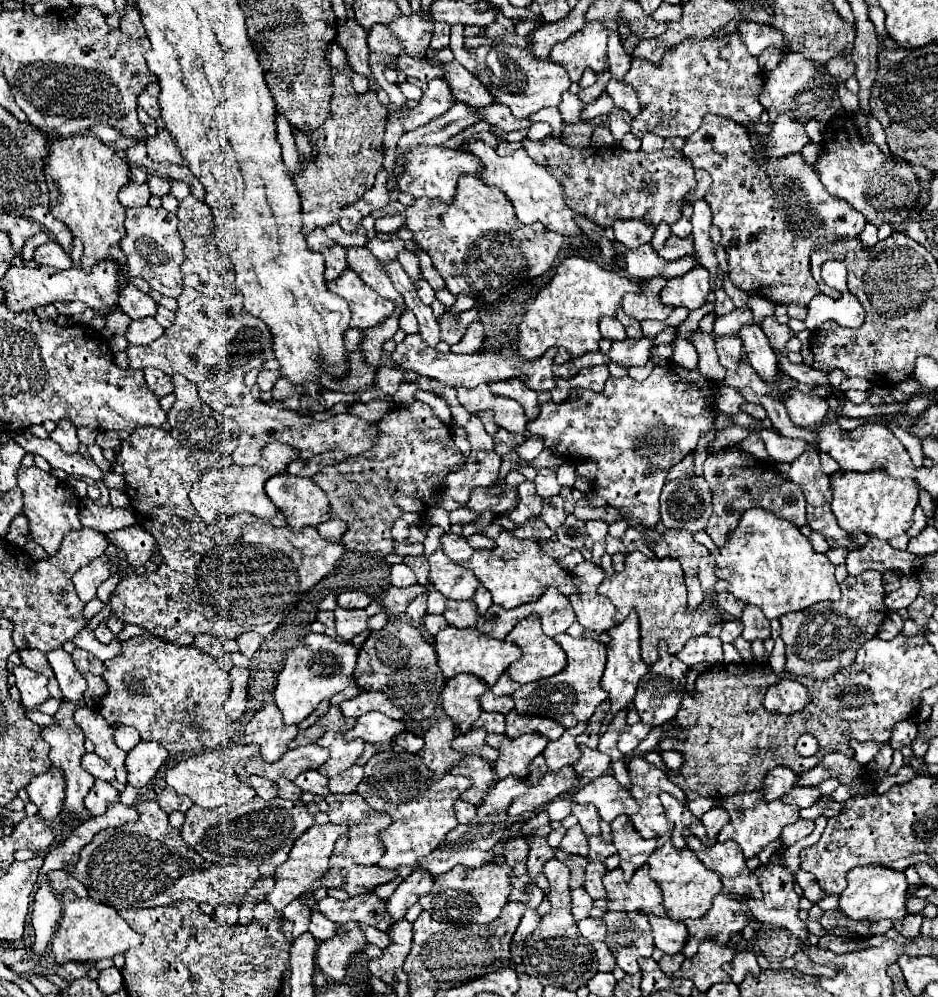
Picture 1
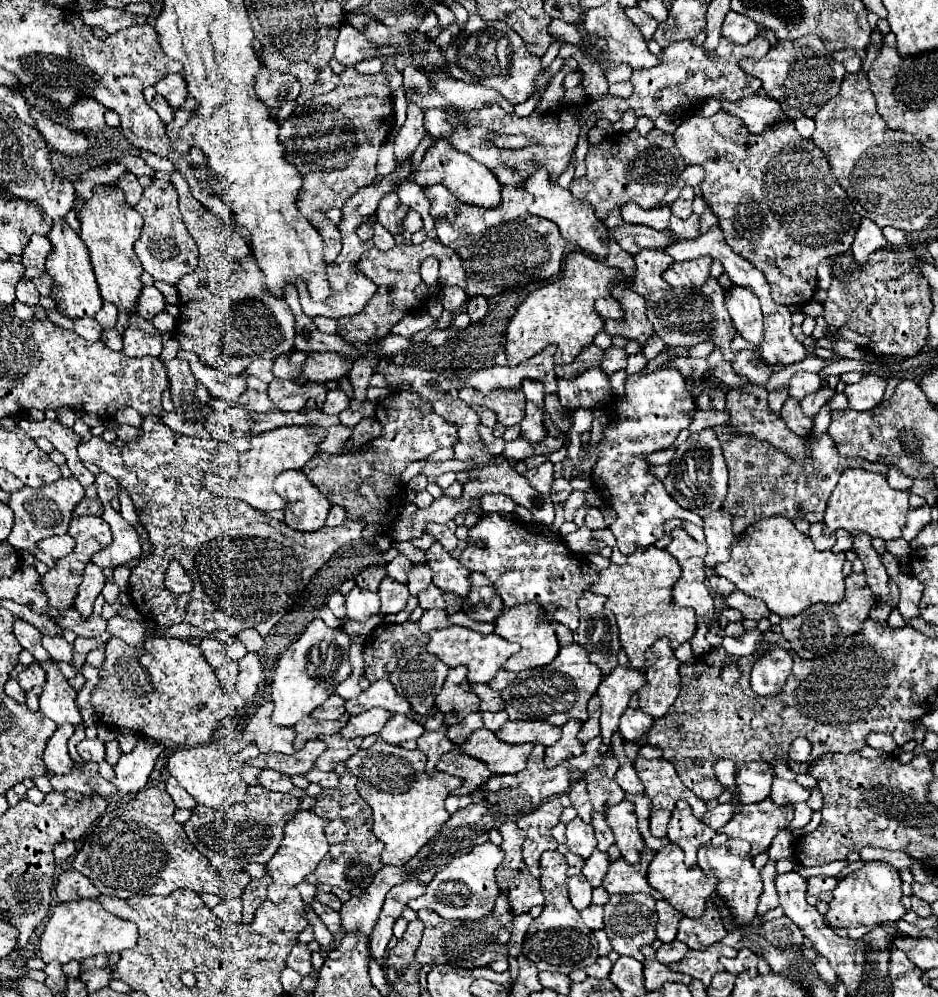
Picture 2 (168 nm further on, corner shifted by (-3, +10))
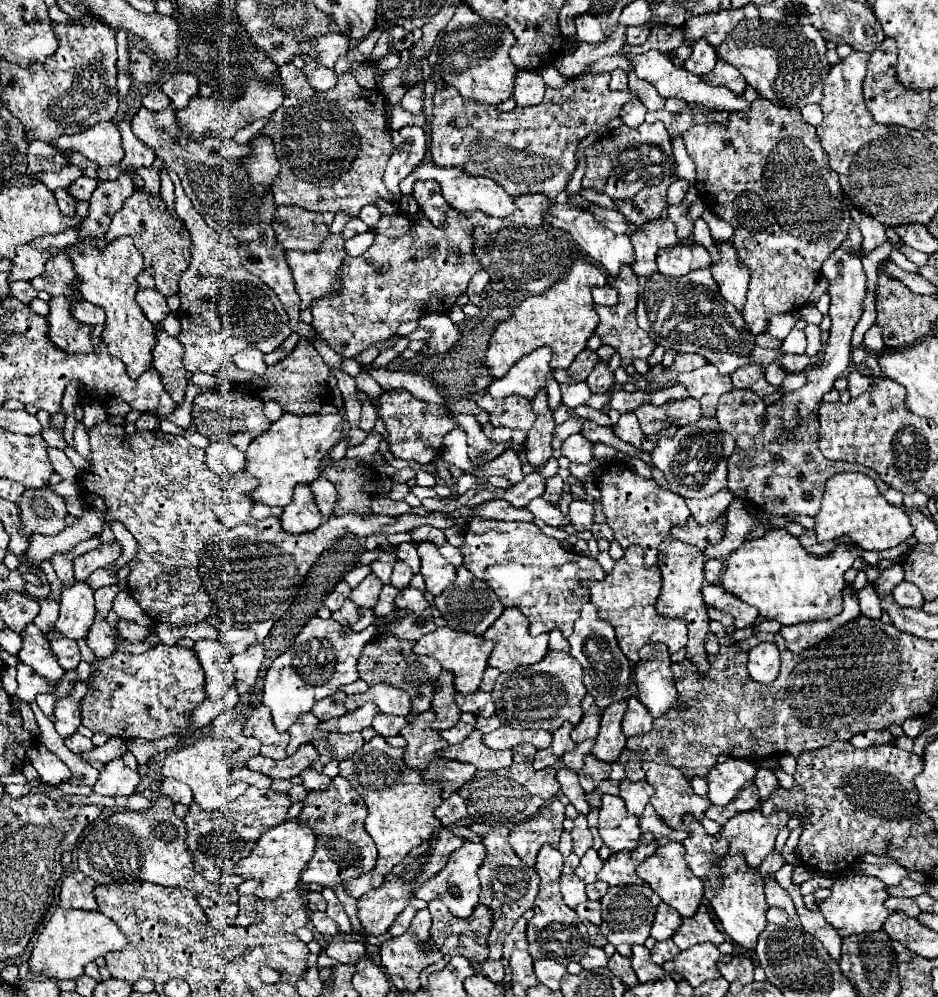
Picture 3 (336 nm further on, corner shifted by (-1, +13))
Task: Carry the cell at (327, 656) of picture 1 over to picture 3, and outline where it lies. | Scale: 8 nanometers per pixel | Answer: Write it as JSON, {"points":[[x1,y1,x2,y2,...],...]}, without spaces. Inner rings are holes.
{"points":[[313,616,297,634,293,644,271,664,271,688,263,688,263,704,271,710,275,728,279,732,289,730,289,726,301,714,309,712,317,700,335,694,343,684,355,682,359,678,355,668,357,658,375,634,375,624,357,634,349,626,341,626,333,618,321,620,319,616]]}

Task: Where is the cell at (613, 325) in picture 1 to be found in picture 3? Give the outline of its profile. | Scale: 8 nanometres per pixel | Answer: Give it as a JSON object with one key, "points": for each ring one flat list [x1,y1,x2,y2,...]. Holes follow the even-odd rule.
{"points":[[595,288,593,300,597,306,615,306,617,304,617,292,613,288]]}

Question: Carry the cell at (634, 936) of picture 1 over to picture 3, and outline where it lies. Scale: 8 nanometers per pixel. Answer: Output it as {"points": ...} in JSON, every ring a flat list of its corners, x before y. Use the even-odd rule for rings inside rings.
{"points":[[611,886,607,894,601,898,603,922,601,934,617,948,617,952,625,958,631,958,633,944,645,944,649,938,649,930,653,926,655,908,659,906,661,898,649,886]]}

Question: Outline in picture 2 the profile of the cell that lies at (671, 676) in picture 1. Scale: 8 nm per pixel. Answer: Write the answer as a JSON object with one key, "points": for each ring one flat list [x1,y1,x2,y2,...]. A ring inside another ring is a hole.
{"points":[[659,639,645,655,645,687,639,689,639,709,655,719,663,717,681,691,679,661,673,655,669,639]]}

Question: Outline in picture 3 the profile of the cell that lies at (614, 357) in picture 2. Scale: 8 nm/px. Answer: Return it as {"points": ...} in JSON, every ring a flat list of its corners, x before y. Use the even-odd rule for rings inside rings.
{"points":[[605,360,597,362,597,366,593,368,593,372,587,378,587,384,589,384,591,392,595,392,595,394,607,392,613,386,613,382,615,382,613,372,609,370,609,362,605,362]]}

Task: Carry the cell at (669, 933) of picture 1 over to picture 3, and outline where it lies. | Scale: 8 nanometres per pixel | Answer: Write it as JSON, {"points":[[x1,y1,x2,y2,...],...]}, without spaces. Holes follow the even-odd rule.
{"points":[[661,902,657,906,657,914,655,914,655,924,651,928,651,936,655,940,669,940,673,936,673,932,679,928,681,916,677,912,673,912,673,908,669,908,669,904]]}

